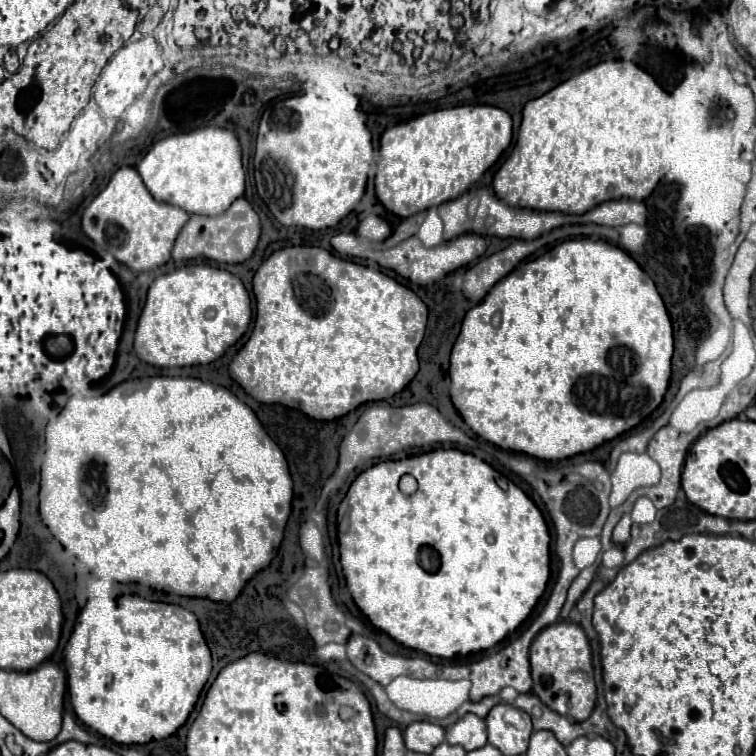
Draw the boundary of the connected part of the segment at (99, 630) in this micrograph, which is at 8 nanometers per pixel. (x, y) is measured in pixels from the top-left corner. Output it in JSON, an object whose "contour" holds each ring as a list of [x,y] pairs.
{"contour":[[[124,595],[114,601],[90,599],[78,615],[64,651],[64,663],[68,673],[68,695],[76,717],[86,727],[124,745],[150,743],[176,733],[192,713],[212,673],[210,651],[196,615],[184,607],[154,603],[136,595]]]}

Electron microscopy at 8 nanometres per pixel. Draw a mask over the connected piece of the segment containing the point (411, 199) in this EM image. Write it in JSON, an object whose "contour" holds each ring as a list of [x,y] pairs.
{"contour":[[[492,105],[440,109],[388,127],[380,139],[382,163],[376,173],[376,195],[398,217],[410,217],[428,207],[438,207],[468,191],[498,161],[510,141],[512,117]]]}

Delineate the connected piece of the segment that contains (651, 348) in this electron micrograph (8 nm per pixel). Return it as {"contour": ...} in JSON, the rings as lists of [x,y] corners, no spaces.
{"contour":[[[570,239],[564,241],[542,257],[534,261],[520,263],[510,275],[500,279],[484,297],[482,303],[472,307],[464,321],[462,331],[452,347],[450,355],[450,397],[458,413],[462,415],[464,423],[484,441],[494,443],[500,449],[526,453],[536,459],[544,461],[560,461],[574,457],[578,453],[586,453],[602,445],[604,441],[612,441],[622,433],[638,427],[650,413],[662,403],[664,393],[670,381],[670,361],[674,353],[674,339],[672,339],[672,323],[668,311],[662,303],[662,297],[650,277],[638,267],[638,263],[620,247],[602,241],[602,239]]]}

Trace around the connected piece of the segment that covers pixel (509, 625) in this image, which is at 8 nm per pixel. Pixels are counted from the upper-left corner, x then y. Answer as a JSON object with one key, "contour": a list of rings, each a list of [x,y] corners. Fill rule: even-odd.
{"contour":[[[436,449],[430,453],[411,455],[397,461],[389,459],[362,471],[356,477],[356,481],[350,485],[344,501],[338,507],[338,541],[340,541],[340,563],[348,591],[352,593],[362,613],[370,619],[370,623],[380,631],[388,633],[392,639],[400,641],[402,645],[416,651],[424,651],[440,659],[452,659],[454,655],[470,655],[470,653],[486,651],[496,643],[500,643],[502,639],[506,639],[532,613],[538,599],[546,591],[550,577],[550,533],[538,507],[528,499],[528,495],[520,487],[506,481],[488,463],[458,449]],[[406,473],[414,475],[418,481],[418,491],[408,497],[398,489],[398,481]]]}

